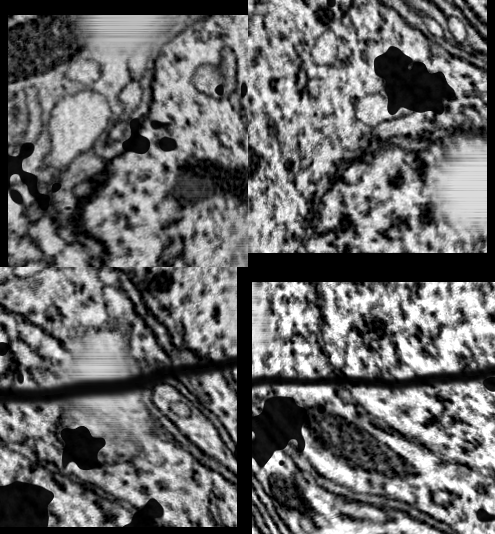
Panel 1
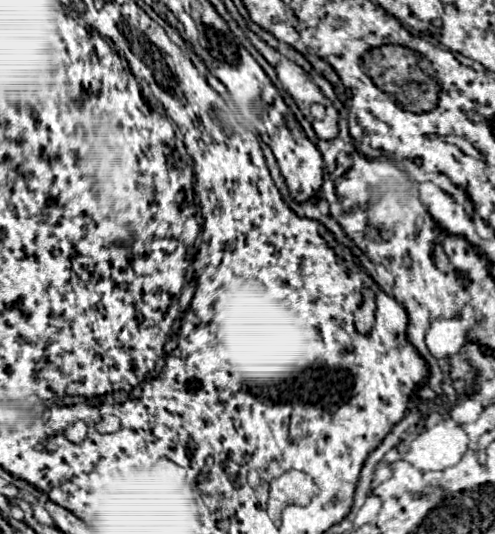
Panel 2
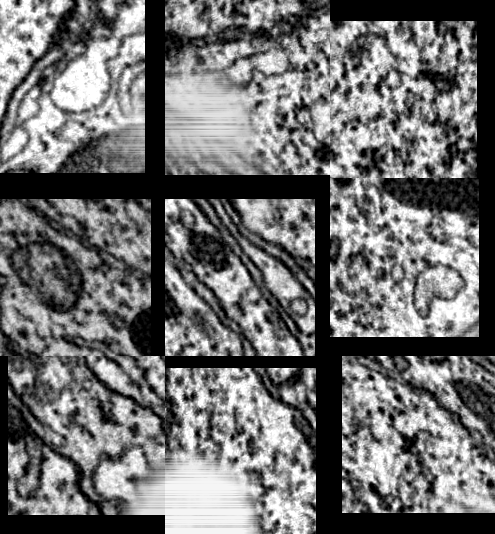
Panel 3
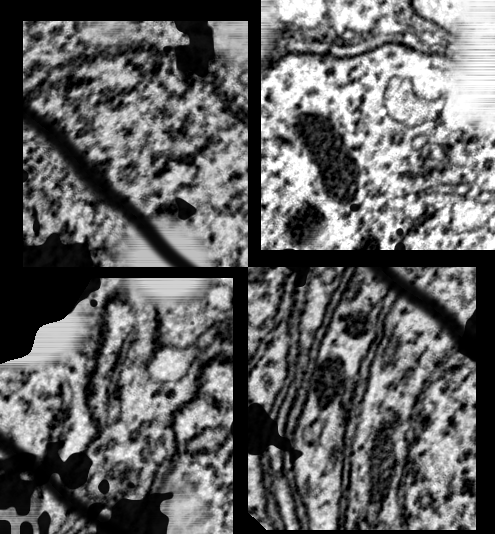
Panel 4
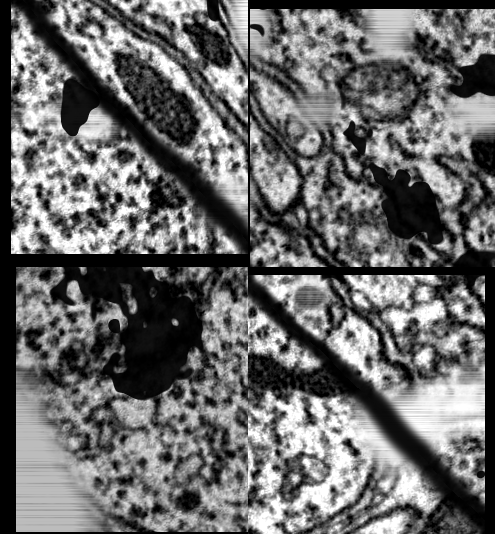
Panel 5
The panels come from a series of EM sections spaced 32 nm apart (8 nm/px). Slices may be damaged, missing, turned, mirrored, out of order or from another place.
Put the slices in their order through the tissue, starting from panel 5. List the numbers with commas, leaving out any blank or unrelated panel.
5, 1, 3, 2, 4

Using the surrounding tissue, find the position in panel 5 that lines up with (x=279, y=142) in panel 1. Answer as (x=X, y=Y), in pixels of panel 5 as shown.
(x=240, y=379)

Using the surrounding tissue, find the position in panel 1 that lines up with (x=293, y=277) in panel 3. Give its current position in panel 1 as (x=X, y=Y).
(x=189, y=433)

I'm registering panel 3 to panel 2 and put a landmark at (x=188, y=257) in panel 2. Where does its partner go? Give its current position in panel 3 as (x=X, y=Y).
(x=165, y=439)

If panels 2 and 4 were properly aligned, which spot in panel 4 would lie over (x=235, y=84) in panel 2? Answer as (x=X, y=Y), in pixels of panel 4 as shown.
(x=351, y=355)

